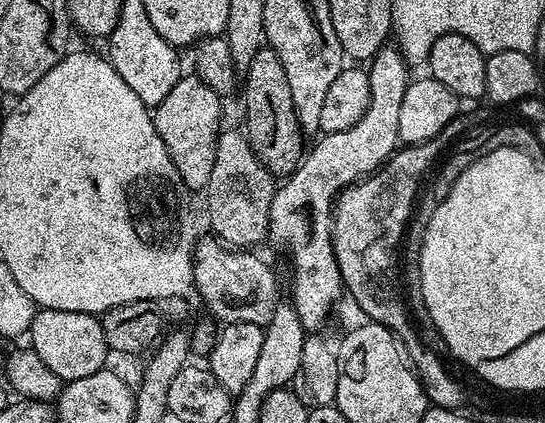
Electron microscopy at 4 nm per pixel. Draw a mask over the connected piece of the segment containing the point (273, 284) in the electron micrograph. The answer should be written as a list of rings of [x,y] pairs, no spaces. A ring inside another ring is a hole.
[[[200,235],[195,241],[195,255],[191,262],[195,275],[194,291],[199,291],[200,298],[207,303],[216,321],[267,325],[273,318],[273,310],[281,302],[274,270],[261,257],[254,256],[254,251],[236,250],[214,235],[206,235]]]

